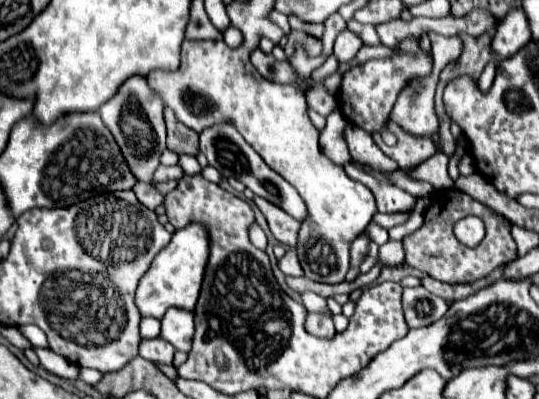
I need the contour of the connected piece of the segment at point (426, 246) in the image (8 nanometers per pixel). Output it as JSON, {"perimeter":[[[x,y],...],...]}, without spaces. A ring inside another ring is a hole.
{"perimeter":[[[456,188],[434,190],[432,194],[434,194],[434,198],[424,212],[422,226],[402,240],[404,252],[406,252],[406,262],[412,268],[418,268],[418,270],[430,274],[432,278],[448,282],[448,284],[464,284],[464,282],[476,282],[476,280],[488,276],[498,266],[502,266],[502,262],[510,262],[510,260],[518,258],[516,242],[510,236],[508,220],[504,220],[498,214],[492,214],[484,204],[480,204],[478,200],[474,200],[472,196],[468,196],[466,192],[460,192]],[[470,214],[482,218],[482,222],[486,226],[486,240],[482,240],[476,248],[462,246],[452,232],[454,222],[464,216],[470,216]]]}

